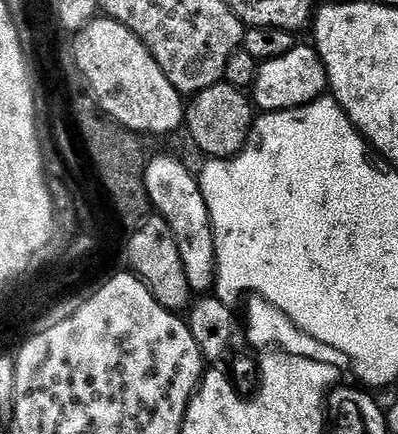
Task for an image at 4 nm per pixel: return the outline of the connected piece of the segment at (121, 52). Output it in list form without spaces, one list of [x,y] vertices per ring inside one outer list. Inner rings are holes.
[[[95,16],[73,35],[72,41],[78,46],[82,69],[102,95],[106,108],[110,110],[109,115],[128,131],[146,136],[183,129],[186,116],[184,95],[164,74],[164,68],[156,62],[152,52],[148,52],[136,32],[115,18]]]

